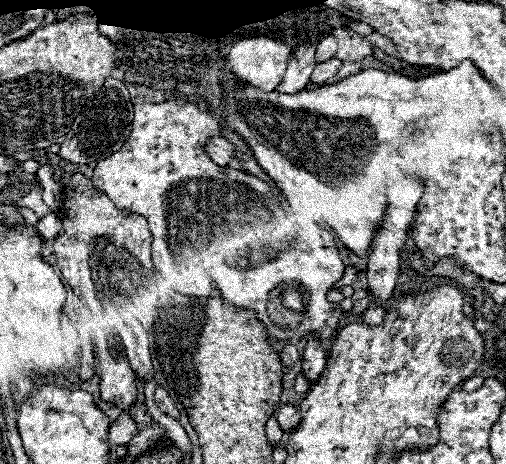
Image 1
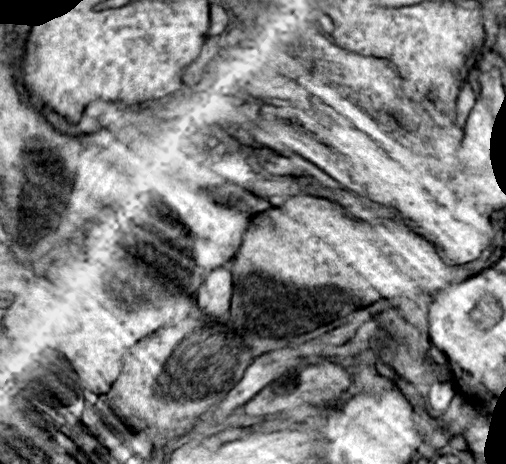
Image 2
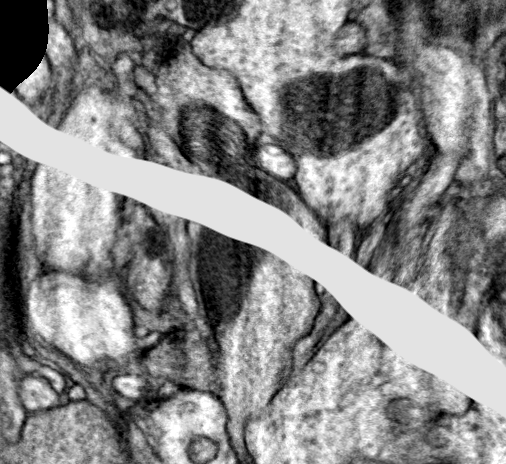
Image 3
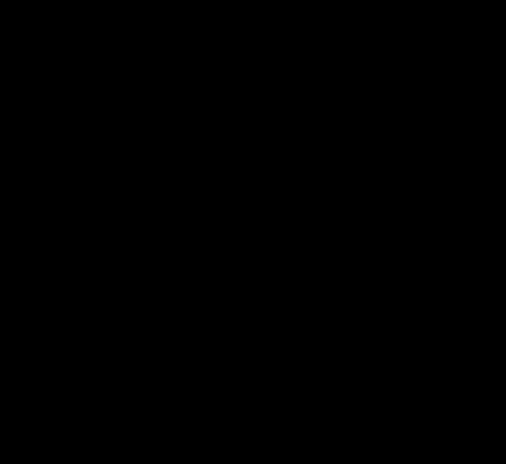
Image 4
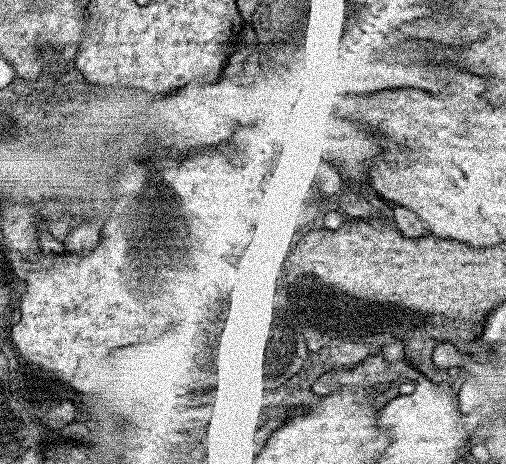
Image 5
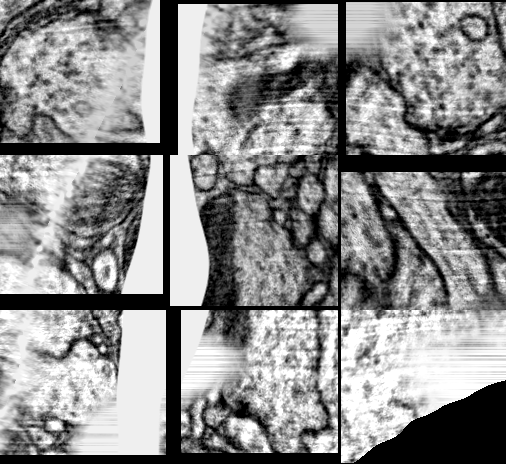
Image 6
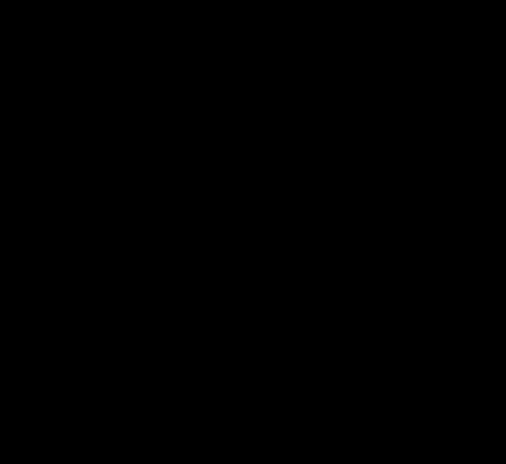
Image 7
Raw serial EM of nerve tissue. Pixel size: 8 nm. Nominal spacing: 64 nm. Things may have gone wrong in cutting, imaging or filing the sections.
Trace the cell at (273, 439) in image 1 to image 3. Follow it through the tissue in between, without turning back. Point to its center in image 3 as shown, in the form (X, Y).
(304, 346)

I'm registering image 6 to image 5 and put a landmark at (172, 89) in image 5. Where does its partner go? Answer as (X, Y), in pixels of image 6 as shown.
(386, 78)

